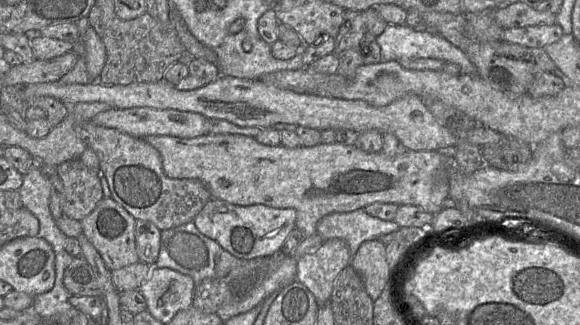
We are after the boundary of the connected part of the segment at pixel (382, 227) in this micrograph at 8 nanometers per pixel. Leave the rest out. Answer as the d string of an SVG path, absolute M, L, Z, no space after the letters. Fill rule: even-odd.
M358 209L324 216L317 224L317 233L323 241L334 238L344 240L349 247L352 261L363 242L379 239L400 228L395 221L384 221L369 215L365 209Z

